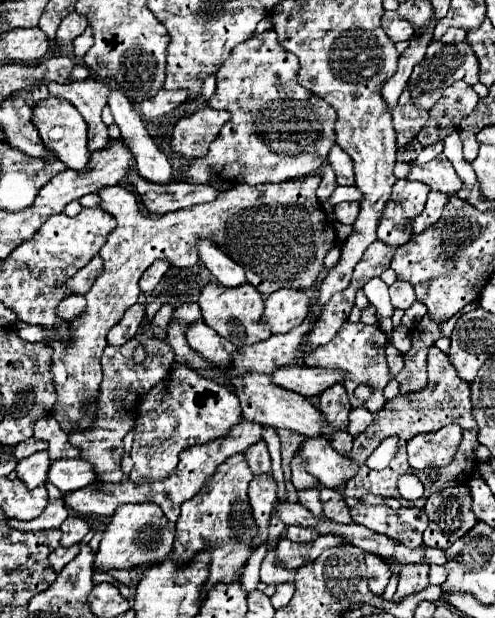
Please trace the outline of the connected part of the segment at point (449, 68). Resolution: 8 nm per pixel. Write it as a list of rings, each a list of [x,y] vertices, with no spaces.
[[[431,42],[427,46],[425,58],[413,68],[413,74],[409,78],[411,102],[421,110],[431,110],[431,106],[441,98],[443,90],[457,80],[465,80],[471,86],[479,82],[479,62],[475,60],[473,50],[467,46],[467,42],[459,42],[459,44]]]

